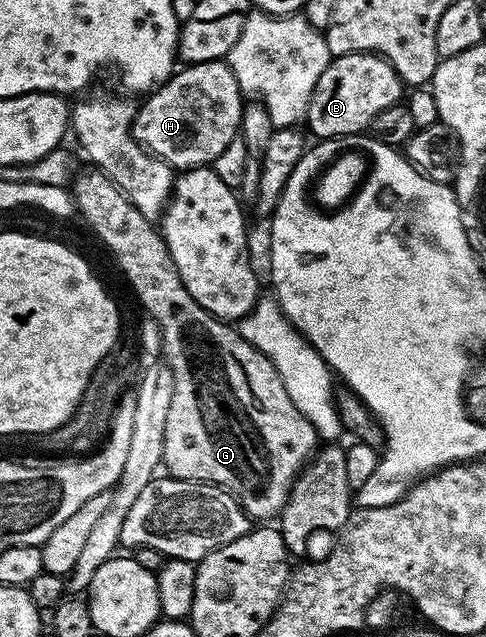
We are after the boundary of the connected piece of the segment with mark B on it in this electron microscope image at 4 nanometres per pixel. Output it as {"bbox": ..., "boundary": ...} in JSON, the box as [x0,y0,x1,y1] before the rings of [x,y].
{"bbox":[306,51,405,141],"boundary":[[[355,51],[335,56],[326,73],[318,77],[318,85],[314,85],[306,116],[307,130],[312,130],[320,141],[367,132],[374,117],[378,117],[382,109],[390,109],[390,105],[401,102],[405,91],[405,84],[401,83],[398,73],[380,55]]]}

